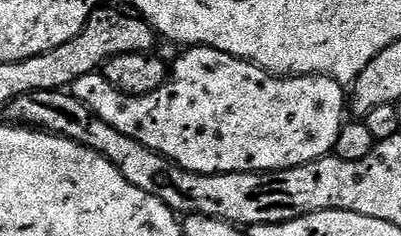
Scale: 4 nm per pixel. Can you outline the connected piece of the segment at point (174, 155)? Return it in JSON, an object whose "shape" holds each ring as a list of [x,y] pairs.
{"shape":[[[188,47],[185,52],[177,57],[176,64],[171,64],[168,82],[149,95],[134,97],[118,93],[100,73],[78,77],[72,83],[70,94],[102,117],[106,125],[114,125],[118,133],[142,141],[142,145],[162,153],[182,169],[203,175],[294,169],[335,152],[338,133],[346,122],[345,84],[325,75],[273,75],[257,63],[247,63],[213,47]]]}

